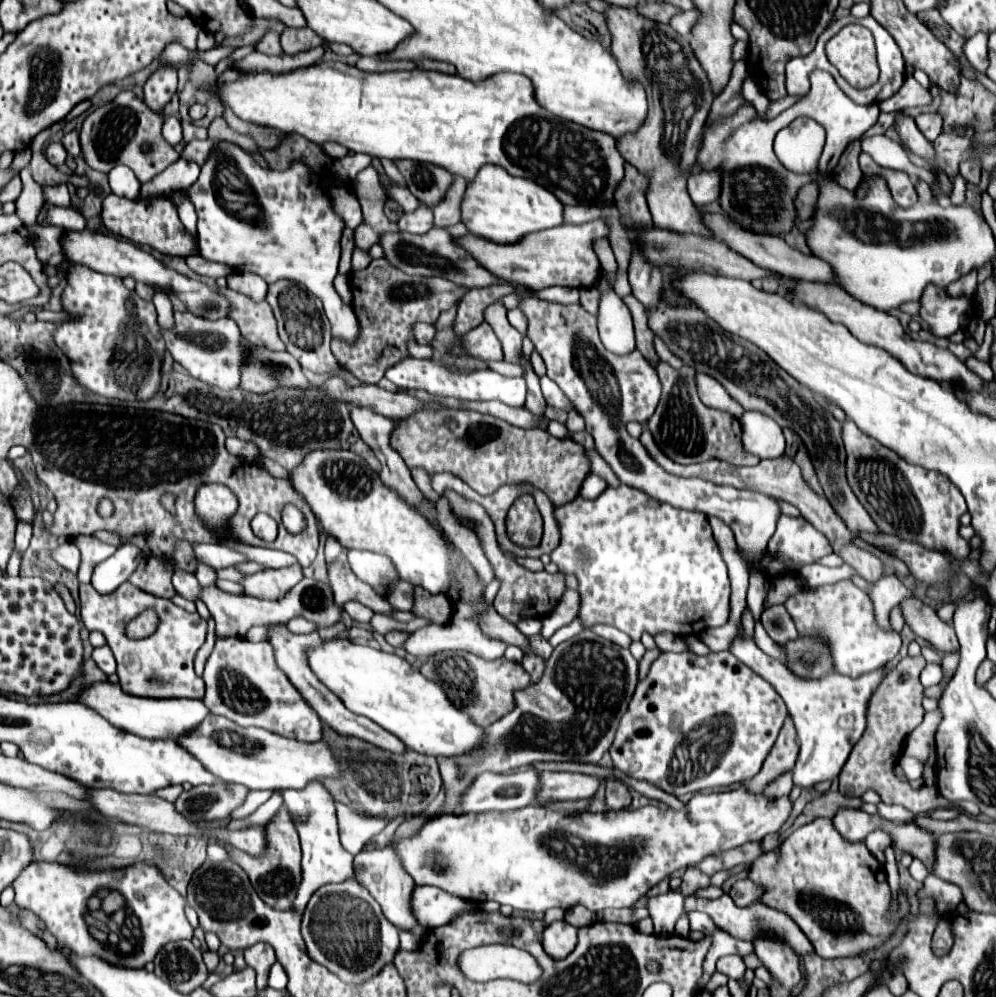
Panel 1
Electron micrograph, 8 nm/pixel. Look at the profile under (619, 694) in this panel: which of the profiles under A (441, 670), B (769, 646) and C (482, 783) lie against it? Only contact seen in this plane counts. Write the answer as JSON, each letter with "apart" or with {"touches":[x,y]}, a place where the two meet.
{"A":{"touches":[513,703]},"B":"apart","C":{"touches":[469,785]}}

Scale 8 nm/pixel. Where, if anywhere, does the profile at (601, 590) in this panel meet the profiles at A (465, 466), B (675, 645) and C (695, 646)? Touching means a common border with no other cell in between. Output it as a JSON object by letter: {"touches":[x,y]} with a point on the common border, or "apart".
{"A":{"touches":[568,502]},"B":{"touches":[668,632]},"C":{"touches":[691,634]}}

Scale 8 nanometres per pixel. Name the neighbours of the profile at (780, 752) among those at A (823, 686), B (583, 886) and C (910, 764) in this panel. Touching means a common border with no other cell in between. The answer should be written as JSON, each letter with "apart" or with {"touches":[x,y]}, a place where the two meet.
{"A":{"touches":[797,742]},"B":{"touches":[749,791]},"C":"apart"}

